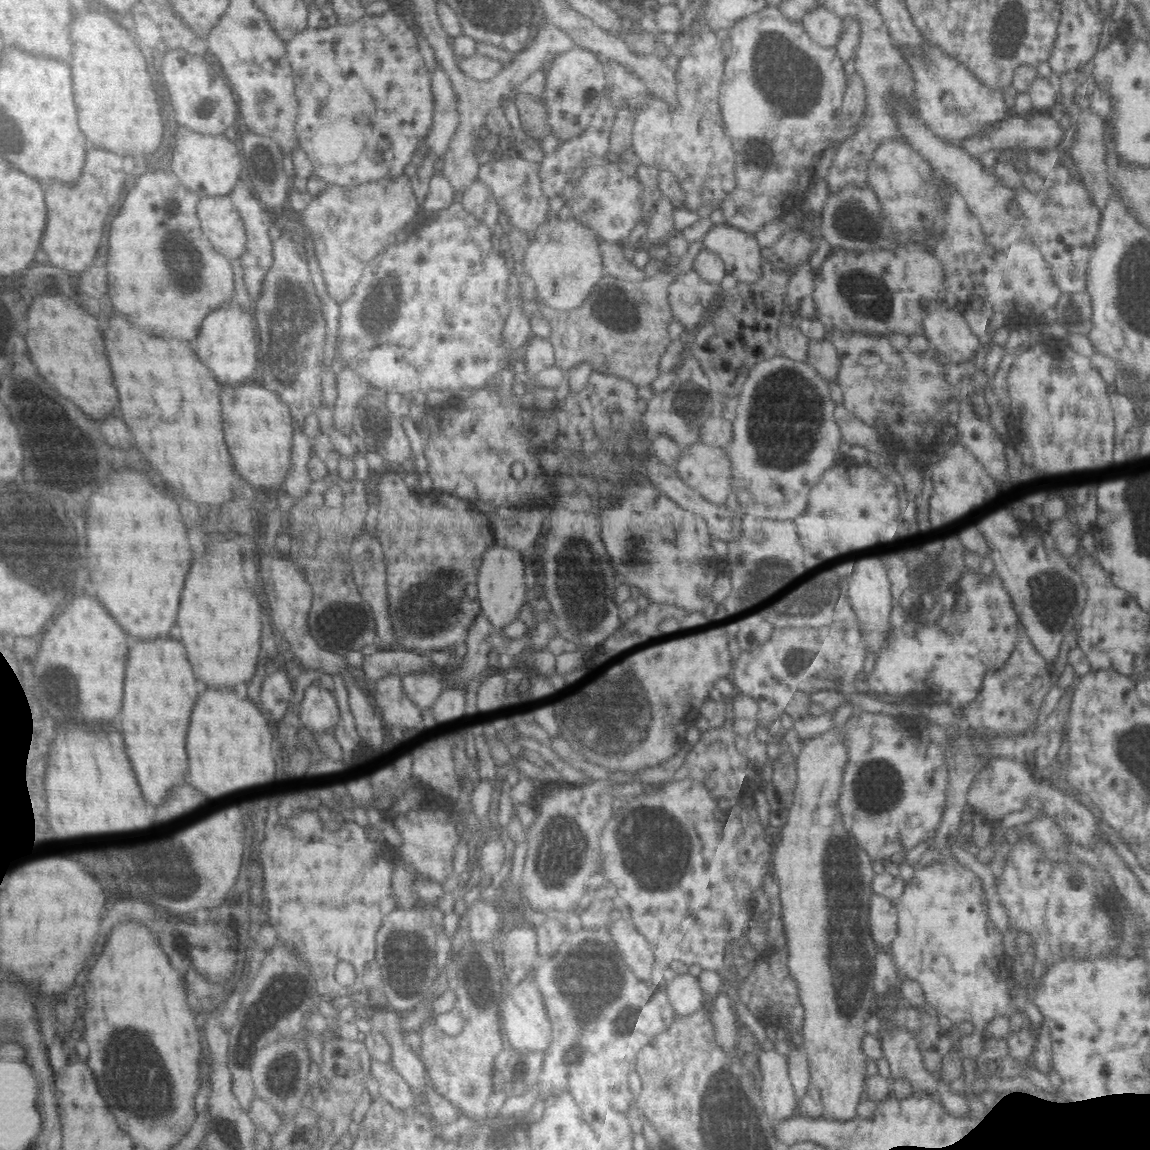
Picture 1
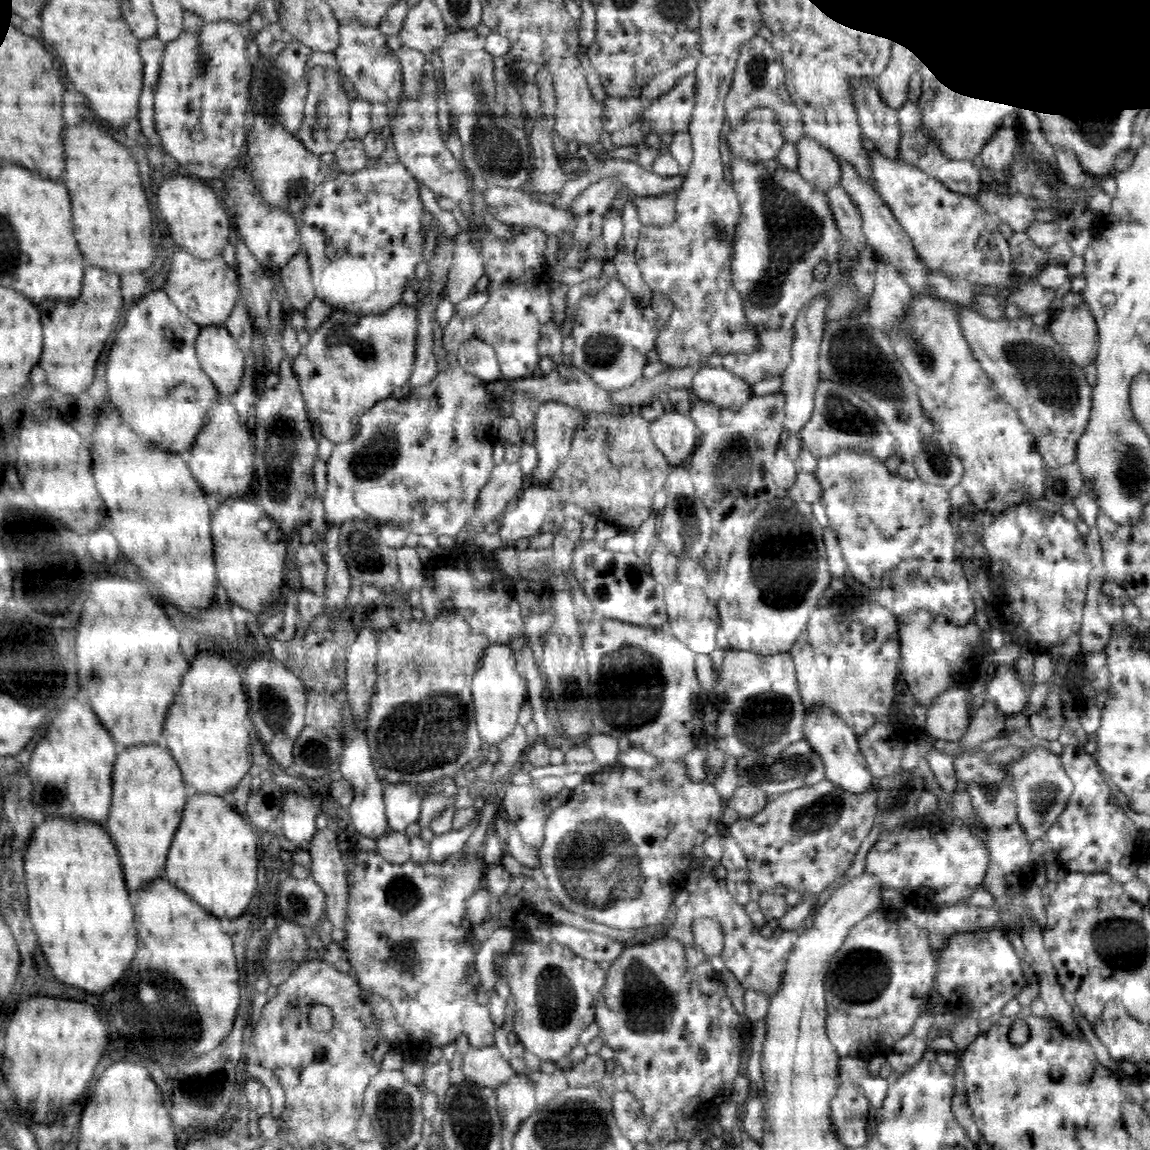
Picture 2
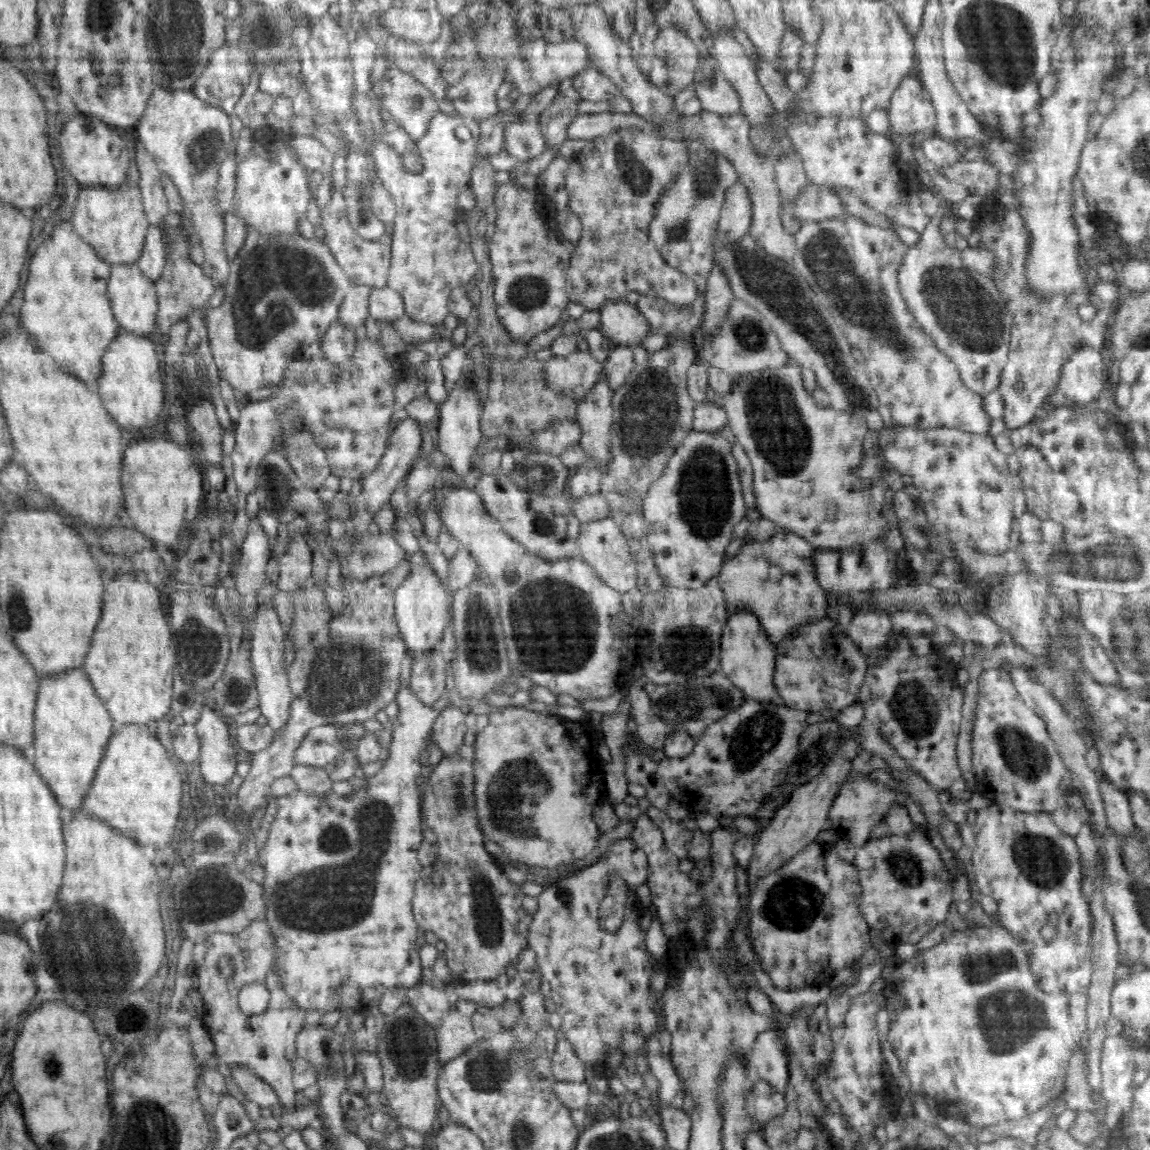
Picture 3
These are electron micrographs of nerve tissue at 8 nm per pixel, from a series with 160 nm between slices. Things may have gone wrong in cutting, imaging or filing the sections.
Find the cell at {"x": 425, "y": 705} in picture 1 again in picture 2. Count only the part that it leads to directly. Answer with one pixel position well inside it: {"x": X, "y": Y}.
{"x": 403, "y": 806}

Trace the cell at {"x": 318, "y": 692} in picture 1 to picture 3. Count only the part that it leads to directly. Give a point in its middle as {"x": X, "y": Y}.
{"x": 218, "y": 762}

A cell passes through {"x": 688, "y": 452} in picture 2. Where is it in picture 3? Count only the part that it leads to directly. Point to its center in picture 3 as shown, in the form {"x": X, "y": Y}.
{"x": 575, "y": 376}

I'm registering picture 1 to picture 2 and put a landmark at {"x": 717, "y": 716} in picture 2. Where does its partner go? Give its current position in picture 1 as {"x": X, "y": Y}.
{"x": 724, "y": 583}

